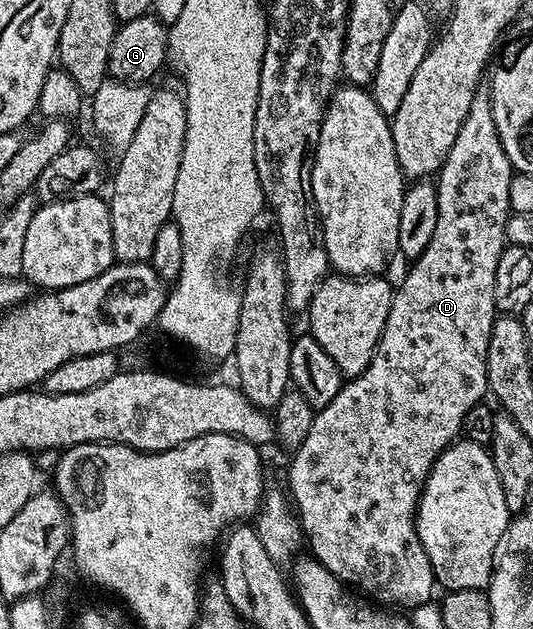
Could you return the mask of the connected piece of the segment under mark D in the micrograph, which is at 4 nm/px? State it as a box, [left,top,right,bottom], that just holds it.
[287,88,513,608]

